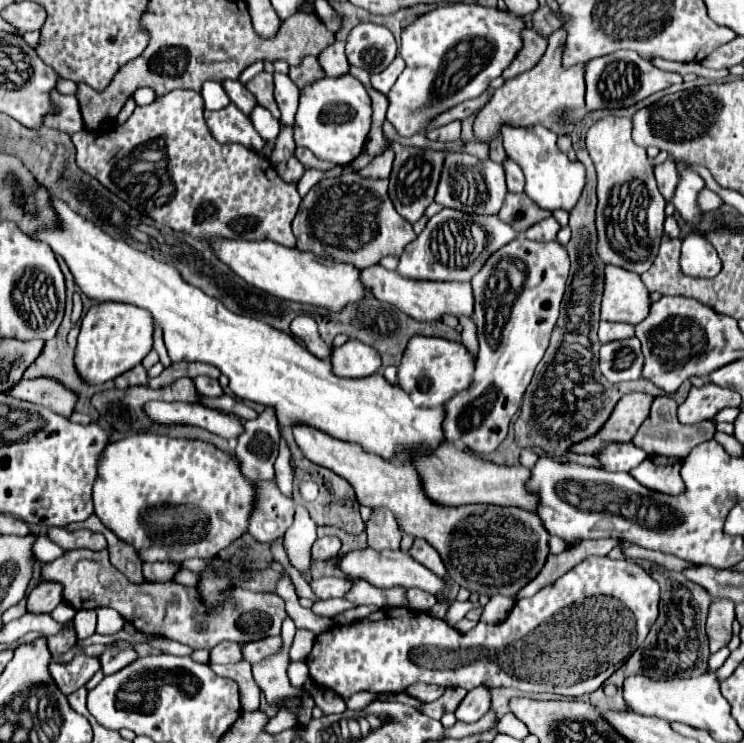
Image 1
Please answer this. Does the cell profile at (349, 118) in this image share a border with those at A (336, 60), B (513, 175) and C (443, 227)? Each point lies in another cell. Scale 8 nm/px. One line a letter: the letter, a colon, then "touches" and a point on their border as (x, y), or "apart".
A: touches (337, 76)
B: apart
C: apart

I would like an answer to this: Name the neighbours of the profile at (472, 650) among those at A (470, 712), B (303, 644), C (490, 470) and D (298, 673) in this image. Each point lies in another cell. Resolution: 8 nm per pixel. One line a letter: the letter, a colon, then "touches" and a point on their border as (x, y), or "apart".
A: touches (480, 684)
B: touches (311, 647)
C: apart
D: touches (307, 668)

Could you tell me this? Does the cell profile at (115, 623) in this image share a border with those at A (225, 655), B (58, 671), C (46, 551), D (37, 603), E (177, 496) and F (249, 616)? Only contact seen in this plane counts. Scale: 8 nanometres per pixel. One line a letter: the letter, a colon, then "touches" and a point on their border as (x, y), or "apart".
A: apart
B: apart
C: apart
D: apart
E: apart
F: touches (114, 609)

